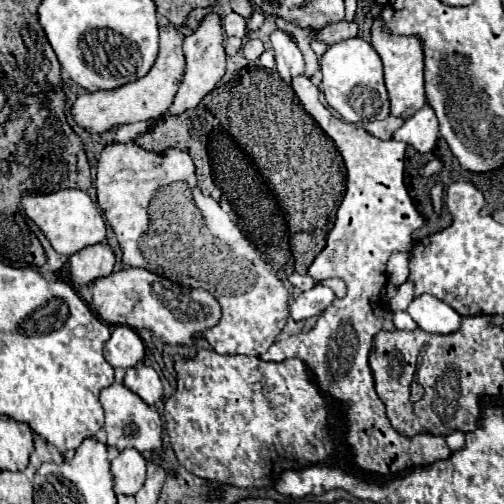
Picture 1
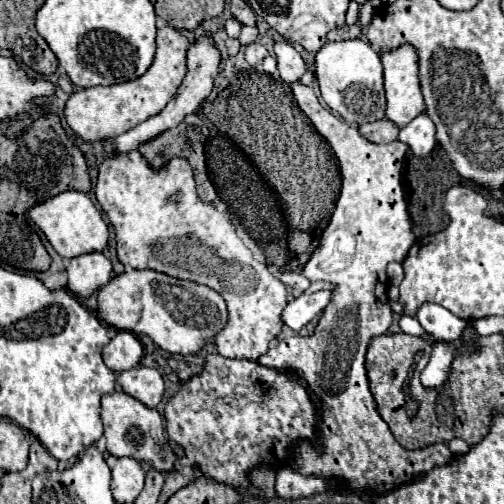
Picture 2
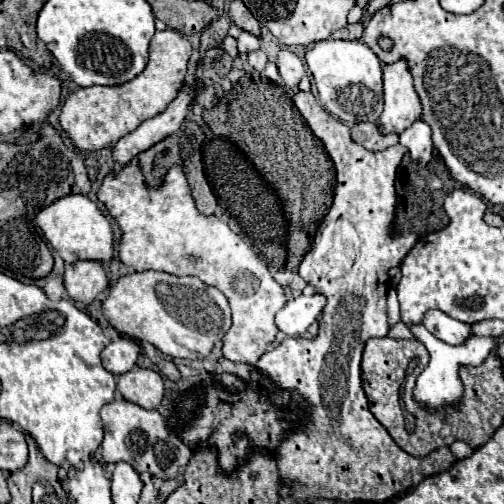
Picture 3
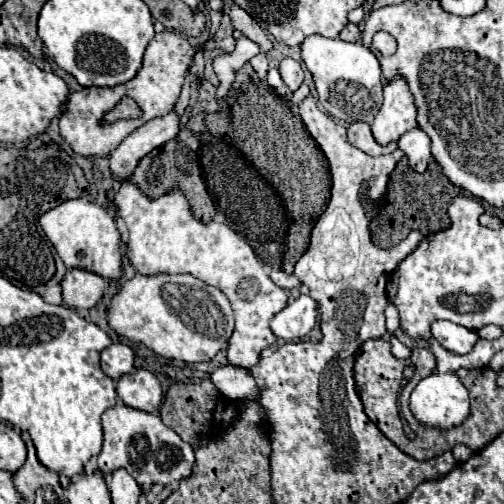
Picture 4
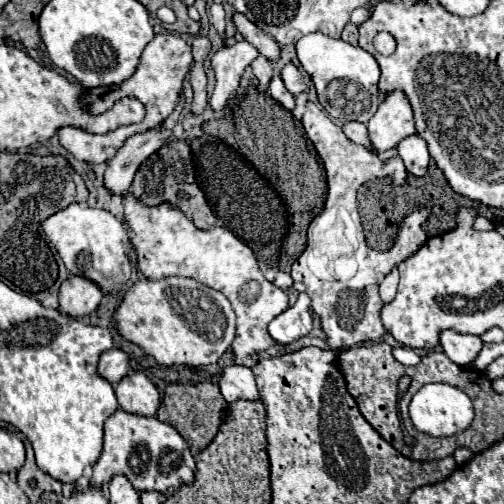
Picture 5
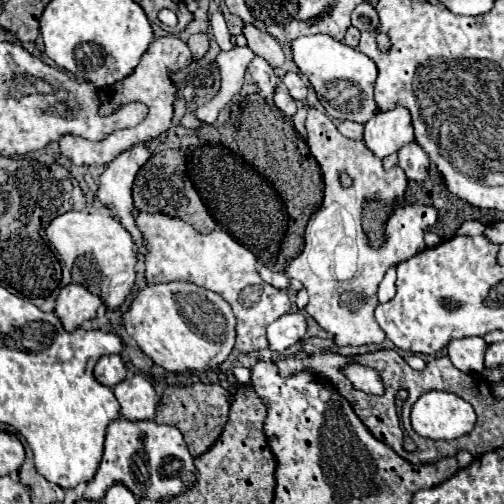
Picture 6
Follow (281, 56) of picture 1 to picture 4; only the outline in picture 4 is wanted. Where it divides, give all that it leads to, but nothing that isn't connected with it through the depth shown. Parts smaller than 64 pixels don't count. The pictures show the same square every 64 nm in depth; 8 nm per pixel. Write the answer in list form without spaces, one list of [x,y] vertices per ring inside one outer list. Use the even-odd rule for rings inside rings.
[[[284,58],[282,62],[280,62],[280,74],[282,74],[282,80],[284,80],[284,84],[294,92],[294,90],[298,90],[300,88],[300,84],[302,84],[302,80],[304,80],[304,72],[302,72],[302,66],[296,62],[296,60],[292,60],[292,58]]]

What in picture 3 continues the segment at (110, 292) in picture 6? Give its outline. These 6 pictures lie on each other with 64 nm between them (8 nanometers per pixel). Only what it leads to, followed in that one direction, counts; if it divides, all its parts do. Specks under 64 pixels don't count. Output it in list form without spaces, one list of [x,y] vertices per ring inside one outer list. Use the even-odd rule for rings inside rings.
[[[64,196],[56,200],[52,206],[44,208],[36,216],[38,226],[42,228],[46,240],[60,254],[66,264],[78,260],[94,260],[102,264],[110,264],[114,258],[114,230],[110,220],[100,212],[100,208],[86,196]]]

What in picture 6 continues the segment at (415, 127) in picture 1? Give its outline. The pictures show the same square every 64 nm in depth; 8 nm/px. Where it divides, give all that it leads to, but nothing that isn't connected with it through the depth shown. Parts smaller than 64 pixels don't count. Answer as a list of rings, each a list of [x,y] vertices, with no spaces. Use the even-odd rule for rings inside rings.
[[[412,142],[412,144],[406,144],[398,152],[398,166],[404,170],[408,180],[422,182],[428,176],[430,160],[428,160],[426,152],[416,142]]]

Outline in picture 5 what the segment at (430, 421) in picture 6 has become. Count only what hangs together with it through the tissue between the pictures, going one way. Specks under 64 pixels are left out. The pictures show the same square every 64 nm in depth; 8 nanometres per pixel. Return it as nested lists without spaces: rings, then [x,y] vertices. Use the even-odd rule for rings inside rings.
[[[426,384],[410,402],[410,418],[416,430],[430,436],[454,436],[464,432],[472,420],[474,409],[470,398],[460,389],[450,384]]]

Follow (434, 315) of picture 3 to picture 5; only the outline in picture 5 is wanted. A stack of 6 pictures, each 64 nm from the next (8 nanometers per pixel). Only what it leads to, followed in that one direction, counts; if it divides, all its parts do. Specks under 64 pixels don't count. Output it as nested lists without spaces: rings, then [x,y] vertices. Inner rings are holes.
[[[442,332],[440,344],[444,348],[444,354],[454,364],[458,364],[460,368],[472,368],[472,364],[478,358],[484,342],[478,336],[470,336],[470,334],[460,336],[456,332]]]

